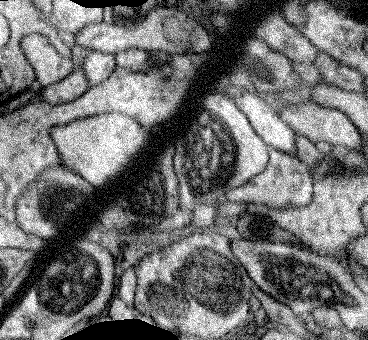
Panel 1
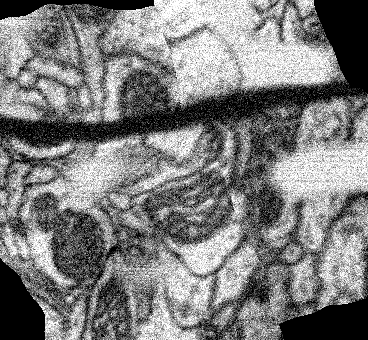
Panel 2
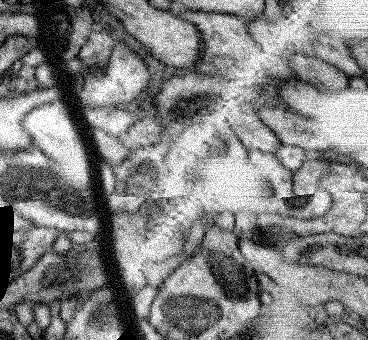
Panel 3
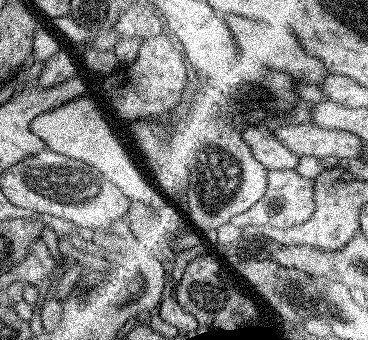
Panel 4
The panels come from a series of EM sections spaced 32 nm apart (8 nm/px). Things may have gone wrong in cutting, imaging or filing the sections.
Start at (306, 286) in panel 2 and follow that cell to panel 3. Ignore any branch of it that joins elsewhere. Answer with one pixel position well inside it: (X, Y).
(319, 73)

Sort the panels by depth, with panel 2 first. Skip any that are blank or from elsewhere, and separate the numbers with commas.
2, 1, 4, 3

